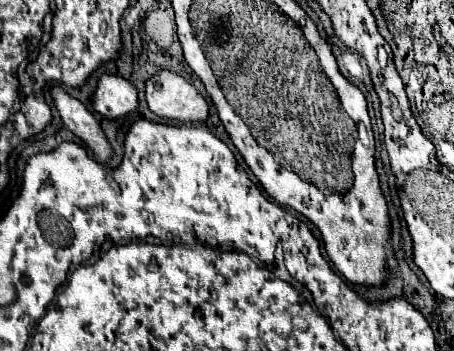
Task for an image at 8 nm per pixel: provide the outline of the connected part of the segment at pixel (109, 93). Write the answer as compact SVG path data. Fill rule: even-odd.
M104 74L92 96L94 110L104 118L118 120L138 108L138 90L120 76Z

